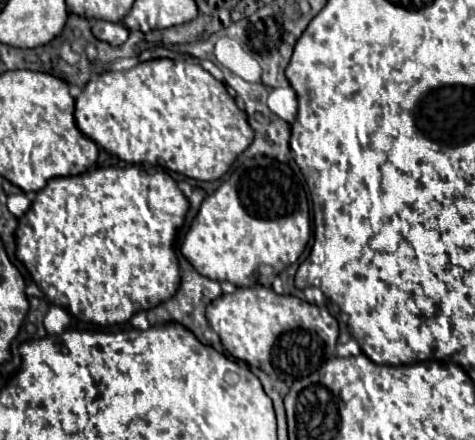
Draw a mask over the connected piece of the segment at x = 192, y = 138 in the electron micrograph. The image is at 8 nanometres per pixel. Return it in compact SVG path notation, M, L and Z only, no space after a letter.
M157 58L141 62L131 70L103 72L93 76L75 100L77 128L103 150L131 164L149 164L157 170L171 170L195 180L219 180L235 158L253 142L247 116L235 104L227 88L197 62Z

